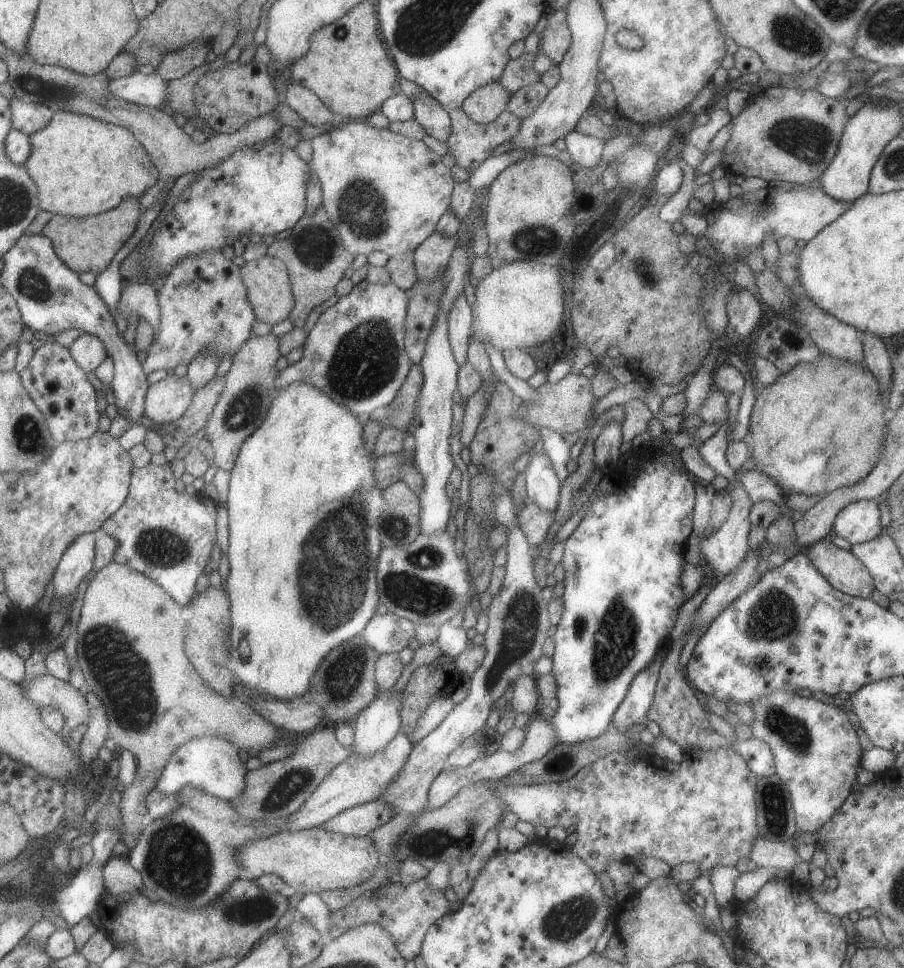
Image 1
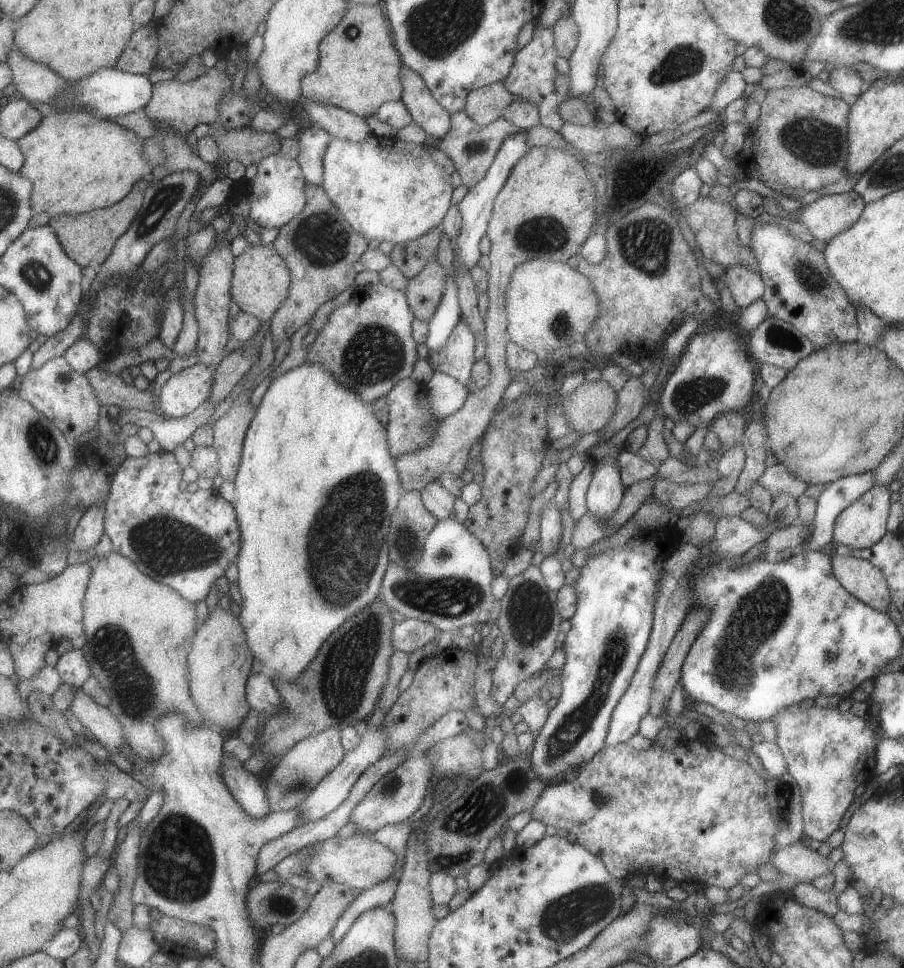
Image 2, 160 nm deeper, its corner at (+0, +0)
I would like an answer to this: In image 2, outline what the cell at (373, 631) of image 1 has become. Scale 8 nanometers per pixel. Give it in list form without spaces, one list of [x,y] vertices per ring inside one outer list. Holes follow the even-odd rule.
[[[404,619],[391,627],[391,640],[395,651],[410,653],[415,648],[433,641],[438,633],[432,624],[417,619]]]

